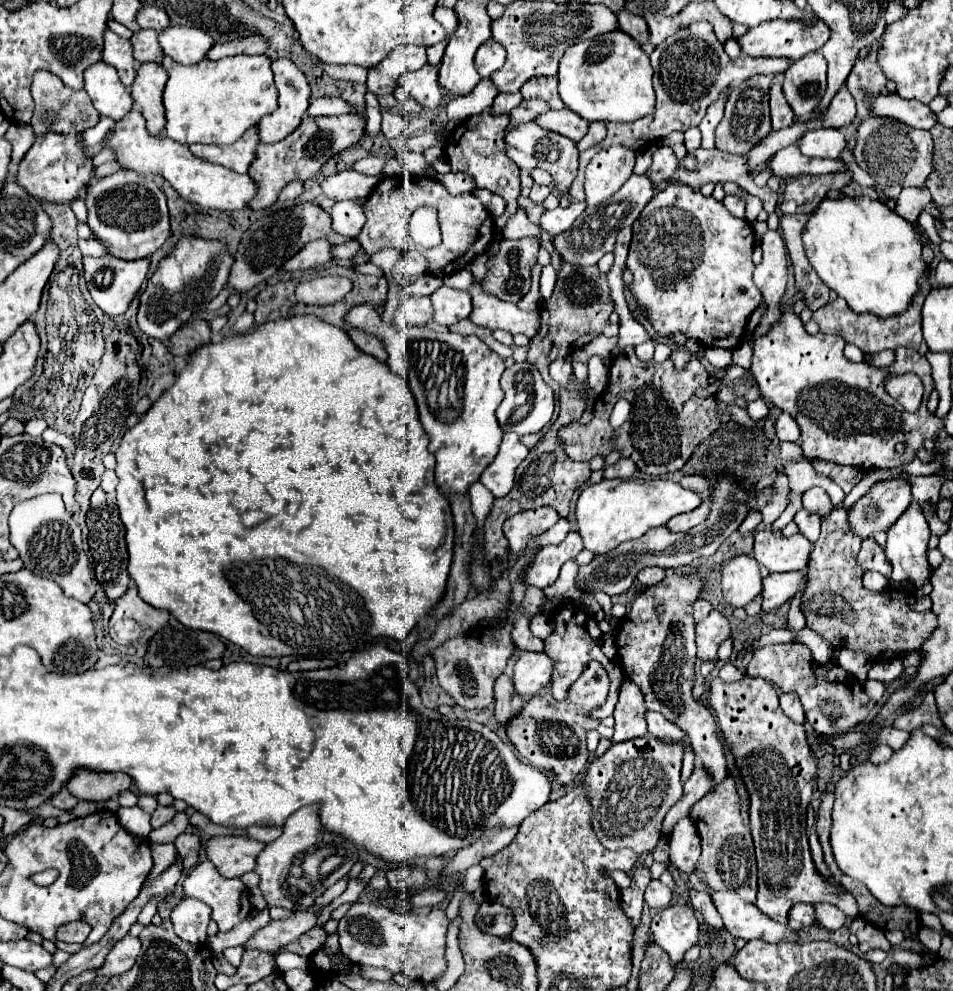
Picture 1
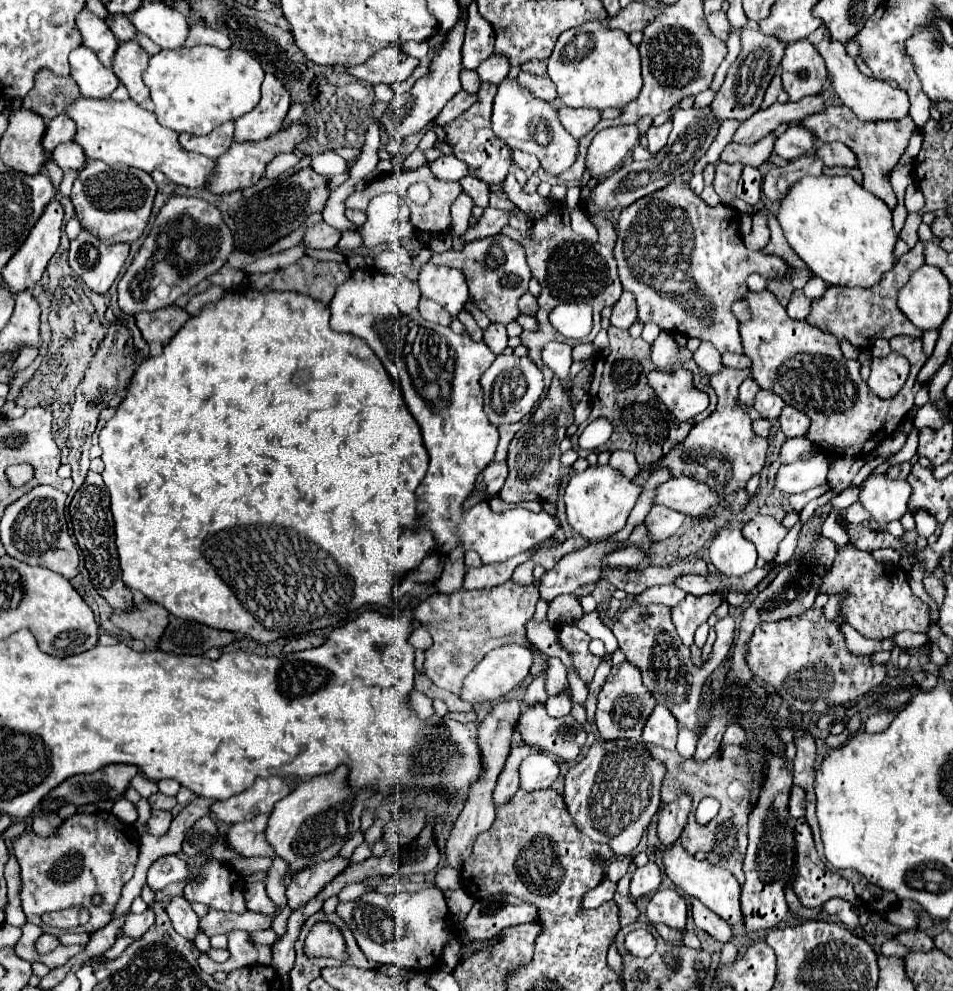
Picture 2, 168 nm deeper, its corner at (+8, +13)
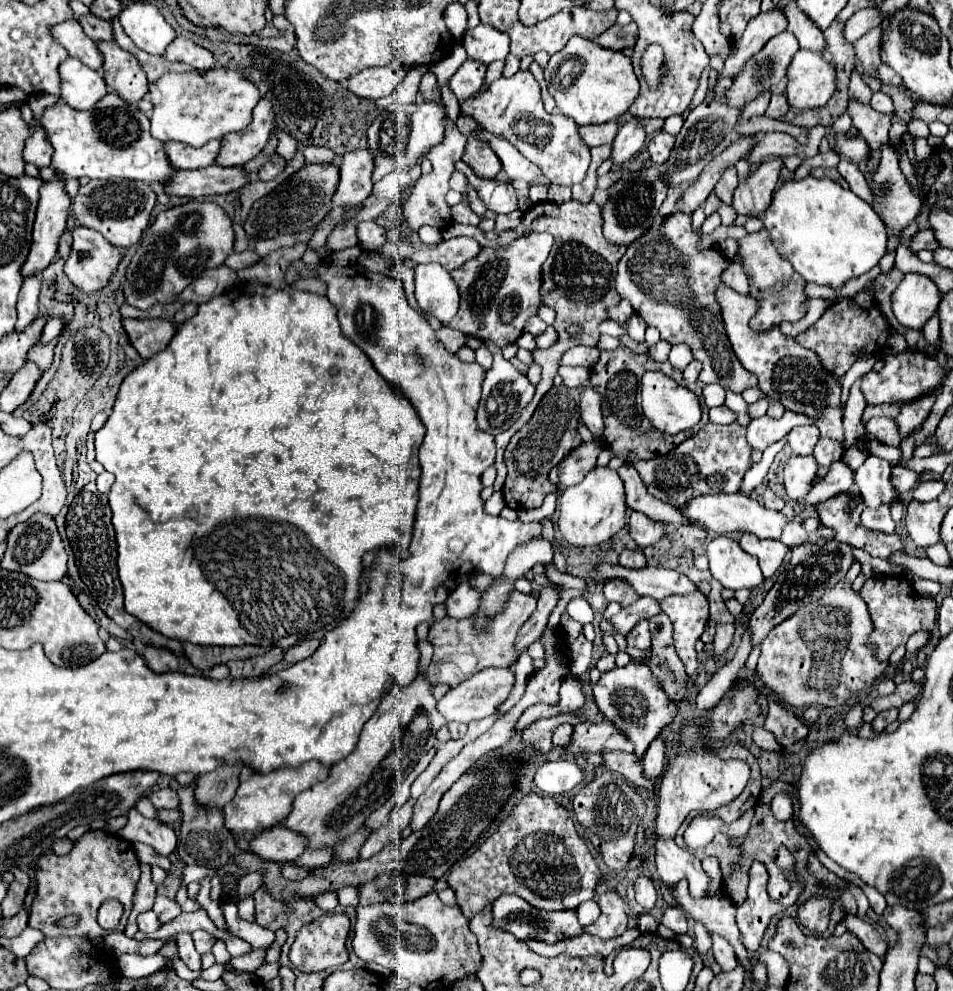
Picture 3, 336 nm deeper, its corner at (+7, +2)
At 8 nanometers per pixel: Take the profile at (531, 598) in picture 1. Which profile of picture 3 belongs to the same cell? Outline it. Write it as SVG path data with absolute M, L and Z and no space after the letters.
M512 590L508 594L508 600L504 602L504 610L500 614L494 614L488 618L484 634L476 630L476 618L452 618L446 616L442 620L434 620L430 626L428 640L434 646L434 658L430 668L426 670L426 678L432 686L436 684L448 684L450 688L458 686L460 682L474 676L478 670L484 670L488 666L514 666L518 660L516 654L516 636L520 626L530 618L530 614L536 610L536 598L530 594L522 594L518 590Z

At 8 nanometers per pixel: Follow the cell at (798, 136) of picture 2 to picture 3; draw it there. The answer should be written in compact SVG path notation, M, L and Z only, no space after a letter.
M774 158L774 160L760 164L754 170L754 174L750 174L734 190L734 200L732 200L734 210L738 214L748 212L752 216L758 216L760 212L764 212L766 206L770 204L770 198L772 198L772 192L776 188L782 168L784 168L782 158Z

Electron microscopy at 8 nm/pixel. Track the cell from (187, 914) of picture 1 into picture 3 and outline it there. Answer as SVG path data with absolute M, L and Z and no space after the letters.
M180 932L176 934L176 944L178 944L178 954L180 958L186 962L186 966L190 970L200 970L200 954L196 952L194 948L194 942L192 942L192 934L190 932Z

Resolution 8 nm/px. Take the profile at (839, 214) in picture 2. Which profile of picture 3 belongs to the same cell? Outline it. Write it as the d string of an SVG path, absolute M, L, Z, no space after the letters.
M804 178L800 182L788 180L784 186L780 186L774 196L772 204L768 206L768 218L764 216L764 228L768 222L768 234L776 250L782 258L790 260L794 270L806 280L816 282L830 288L842 288L848 280L860 278L862 274L870 272L882 256L886 254L888 246L888 230L884 222L880 222L880 216L872 210L872 206L864 200L860 200L850 190L842 188L838 182L832 182L828 178Z

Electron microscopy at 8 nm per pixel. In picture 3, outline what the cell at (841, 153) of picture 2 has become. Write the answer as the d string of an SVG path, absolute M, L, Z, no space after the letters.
M842 158L840 164L838 164L838 172L846 178L846 182L850 184L850 190L852 190L856 196L860 196L862 200L866 200L866 202L872 204L872 190L868 190L868 180L866 180L866 176L858 170L858 166L854 166L852 162L848 162L846 158Z

